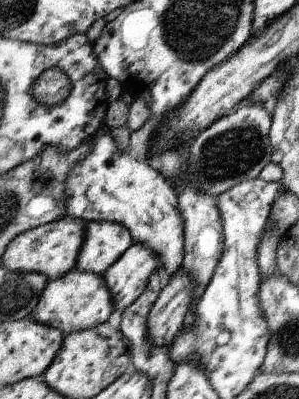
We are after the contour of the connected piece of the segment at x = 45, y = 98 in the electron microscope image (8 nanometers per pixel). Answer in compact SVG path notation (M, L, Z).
M50 68L42 73L33 85L33 97L46 107L60 105L71 90L69 77L58 68Z

